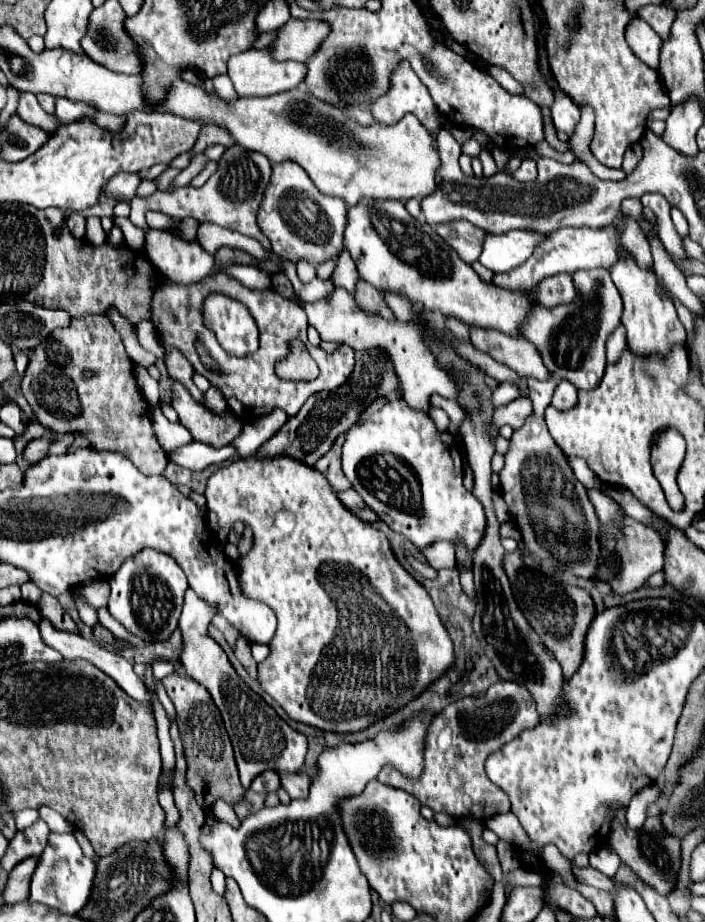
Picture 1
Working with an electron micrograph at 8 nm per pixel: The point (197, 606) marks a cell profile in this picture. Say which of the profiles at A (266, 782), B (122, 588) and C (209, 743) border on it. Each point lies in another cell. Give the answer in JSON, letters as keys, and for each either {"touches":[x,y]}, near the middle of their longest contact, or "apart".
{"A":{"touches":[261,773]},"B":{"touches":[182,606]},"C":{"touches":[222,721]}}

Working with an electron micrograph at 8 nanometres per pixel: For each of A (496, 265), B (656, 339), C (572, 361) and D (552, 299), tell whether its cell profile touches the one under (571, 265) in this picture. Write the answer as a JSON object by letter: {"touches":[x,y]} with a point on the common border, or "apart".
{"A":{"touches":[524,262]},"B":{"touches":[617,259]},"C":{"touches":[591,269]},"D":{"touches":[552,275]}}

